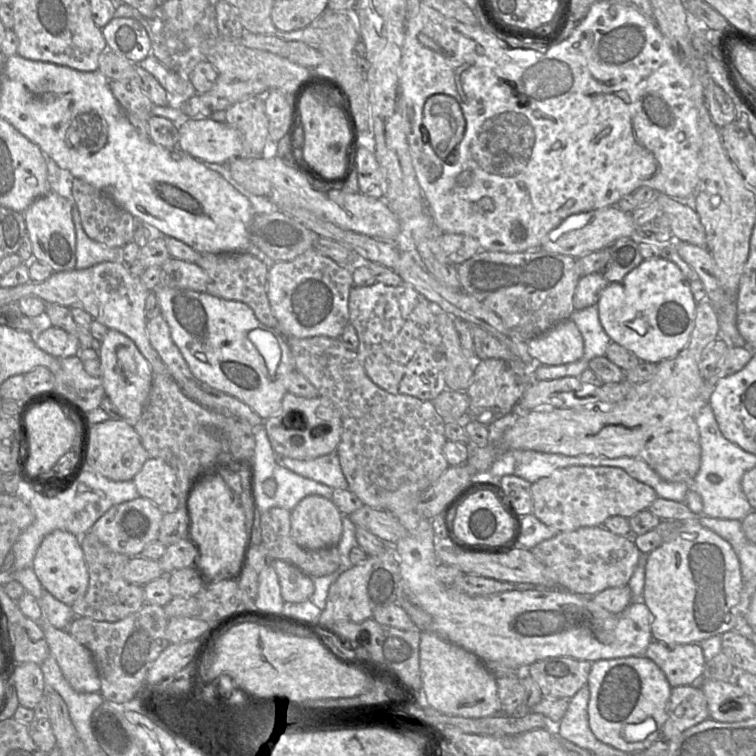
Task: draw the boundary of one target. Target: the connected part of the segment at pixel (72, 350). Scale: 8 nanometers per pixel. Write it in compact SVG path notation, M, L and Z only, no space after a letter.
M49 327L35 337L35 344L55 358L77 356L80 344L77 338L57 327Z

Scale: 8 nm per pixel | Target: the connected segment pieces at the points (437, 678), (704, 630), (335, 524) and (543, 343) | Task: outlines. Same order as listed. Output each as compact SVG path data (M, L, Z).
M421 632L419 662L422 691L431 707L444 714L466 718L482 718L501 713L496 678L473 653L437 633Z
M698 517L682 521L678 534L647 554L641 600L652 614L653 640L665 644L700 643L734 630L743 578L731 545L703 527Z
M319 495L304 497L291 510L291 536L305 549L337 546L342 535L342 514L331 499Z
M568 319L529 340L528 350L536 364L564 365L581 359L584 340L576 324Z

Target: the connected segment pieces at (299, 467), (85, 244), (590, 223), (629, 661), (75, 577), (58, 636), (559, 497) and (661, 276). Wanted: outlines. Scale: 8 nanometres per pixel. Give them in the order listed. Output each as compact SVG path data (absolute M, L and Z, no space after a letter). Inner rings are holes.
M337 450L307 460L278 456L278 463L303 477L313 479L333 489L348 489L348 482L341 469Z
M75 201L72 207L72 220L76 233L75 269L86 269L101 262L124 263L122 256L123 247L110 248L88 237L82 227L81 217Z
M608 206L583 214L575 214L566 218L564 222L578 222L578 228L569 230L557 239L551 239L548 234L543 239L539 247L540 249L568 255L577 259L589 253L604 249L620 238L629 238L636 230L631 213L626 213L617 206Z
M645 656L603 659L591 662L588 721L594 736L624 752L647 749L661 738L667 720L672 687L663 671Z
M54 530L46 535L36 551L32 569L43 588L66 605L71 606L87 591L89 575L80 545L80 537L70 532Z
M43 616L40 621L35 622L40 624L48 644L50 654L56 659L64 678L70 686L80 693L100 692L101 683L99 674L91 652L72 637L67 629L55 628L46 621Z
M569 466L532 483L533 513L542 523L560 532L580 527L603 526L613 516L627 519L646 510L658 498L649 485L631 477L620 467Z
M662 257L644 259L619 282L609 283L597 303L601 325L611 341L632 352L641 362L658 364L675 357L690 340L696 306L690 280L679 267Z

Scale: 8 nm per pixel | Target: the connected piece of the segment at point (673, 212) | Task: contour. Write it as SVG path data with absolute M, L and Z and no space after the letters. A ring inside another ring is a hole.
M657 194L661 205L661 214L665 215L670 223L675 242L688 242L700 247L706 247L706 233L700 218L688 205L666 194Z

